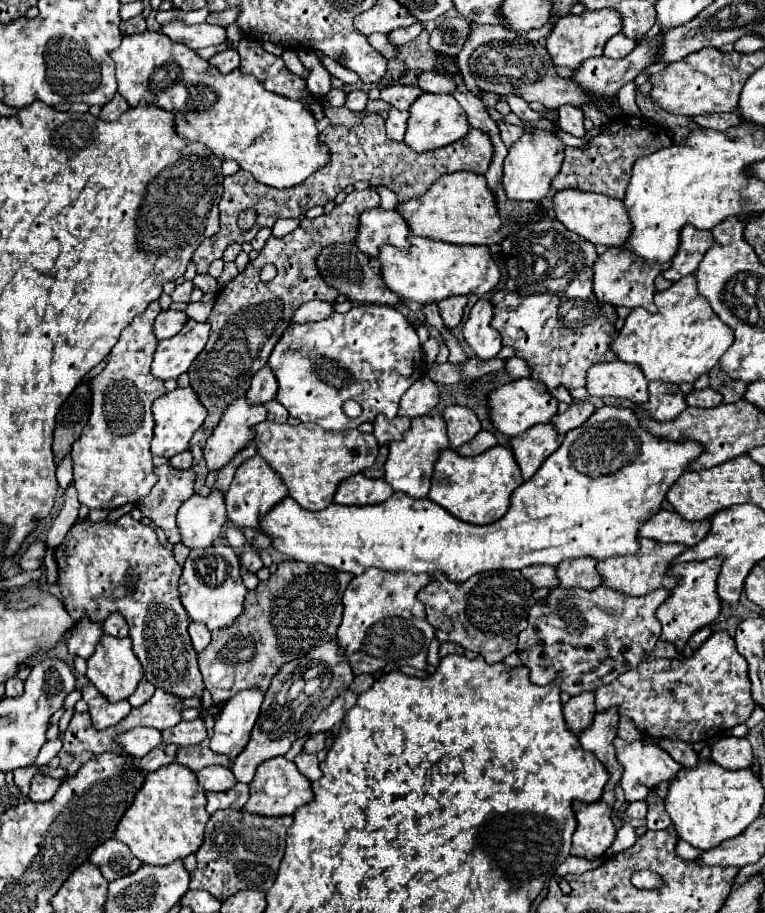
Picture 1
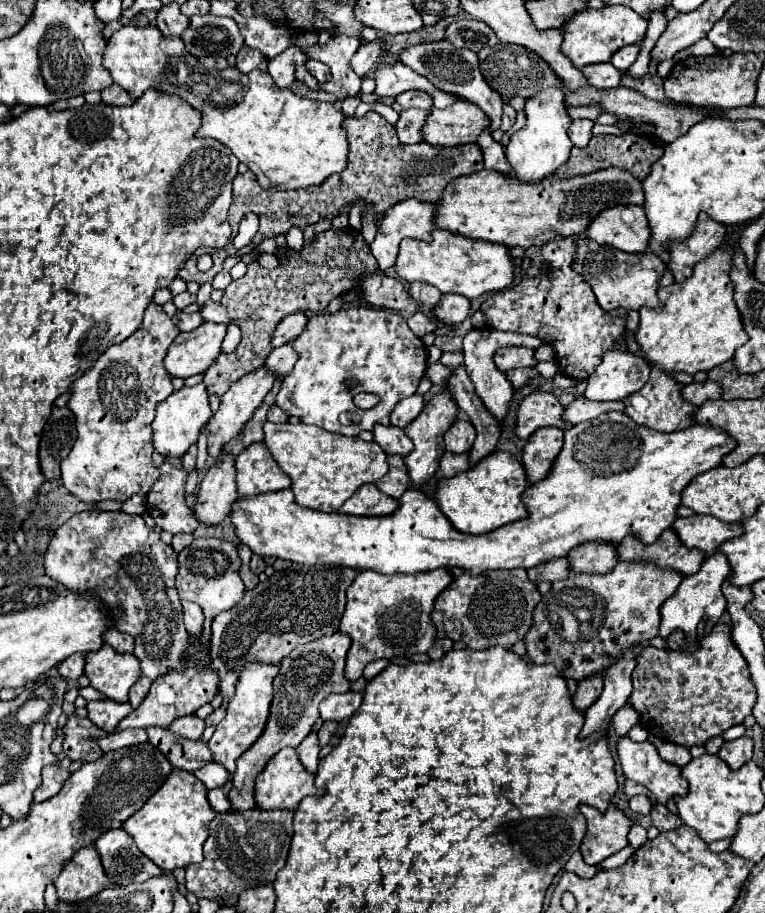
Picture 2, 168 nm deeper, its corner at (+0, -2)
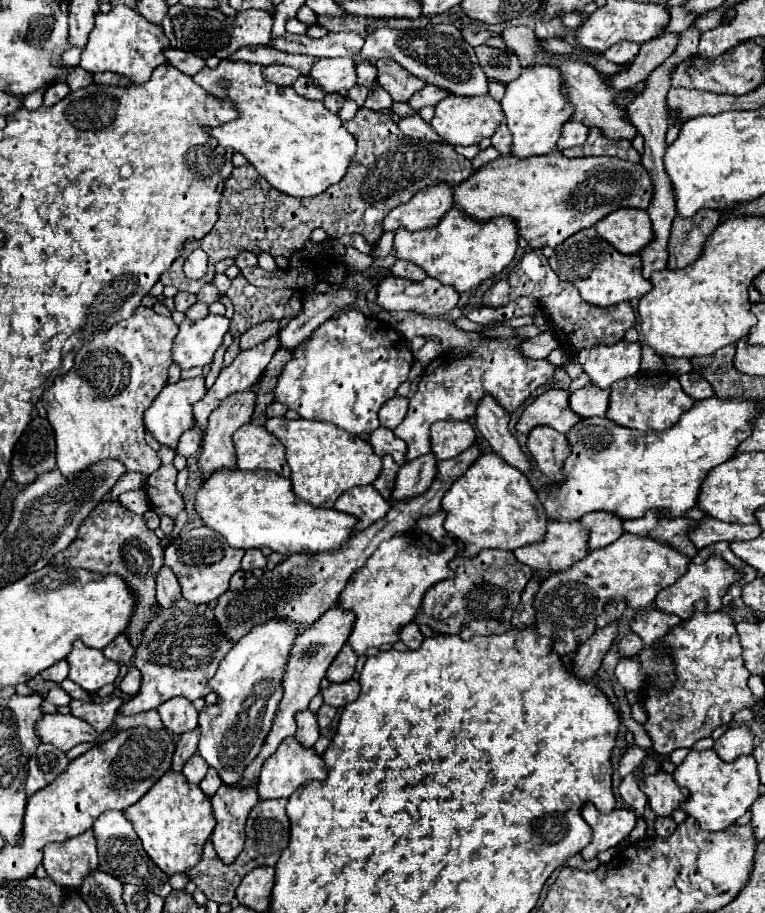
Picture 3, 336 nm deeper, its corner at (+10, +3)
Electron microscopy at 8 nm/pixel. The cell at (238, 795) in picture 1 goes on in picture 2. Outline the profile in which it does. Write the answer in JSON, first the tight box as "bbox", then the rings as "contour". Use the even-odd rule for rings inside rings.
{"bbox":[208,783,232,813],"contour":[[[224,783],[222,787],[216,787],[216,789],[208,791],[208,799],[210,799],[210,805],[212,805],[214,811],[224,813],[224,811],[230,809],[230,801],[228,801],[230,787],[232,787],[232,783]]]}

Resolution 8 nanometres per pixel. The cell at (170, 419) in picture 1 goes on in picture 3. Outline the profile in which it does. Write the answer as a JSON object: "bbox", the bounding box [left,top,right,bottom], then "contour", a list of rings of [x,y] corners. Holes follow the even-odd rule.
{"bbox":[144,376,206,448],"contour":[[[196,376],[192,380],[180,380],[176,384],[168,384],[162,388],[162,392],[154,398],[154,404],[146,410],[144,414],[144,424],[146,430],[162,444],[168,448],[176,448],[178,438],[182,436],[182,432],[190,430],[190,426],[194,426],[194,416],[192,416],[192,404],[198,402],[202,396],[206,394],[204,388],[204,376]]]}

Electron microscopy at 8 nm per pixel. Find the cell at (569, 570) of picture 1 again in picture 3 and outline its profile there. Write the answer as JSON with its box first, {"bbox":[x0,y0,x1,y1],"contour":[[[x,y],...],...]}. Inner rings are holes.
{"bbox":[580,514,622,550],"contour":[[[586,514],[580,522],[588,530],[588,550],[604,548],[622,534],[622,520],[612,514]]]}

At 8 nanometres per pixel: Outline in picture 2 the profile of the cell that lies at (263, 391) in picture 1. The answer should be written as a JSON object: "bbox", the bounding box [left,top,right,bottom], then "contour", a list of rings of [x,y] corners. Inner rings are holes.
{"bbox":[266,343,296,377],"contour":[[[292,343],[272,349],[270,357],[266,359],[266,367],[274,369],[278,373],[278,377],[284,377],[286,373],[290,373],[294,363],[296,363],[296,351],[292,351]]]}

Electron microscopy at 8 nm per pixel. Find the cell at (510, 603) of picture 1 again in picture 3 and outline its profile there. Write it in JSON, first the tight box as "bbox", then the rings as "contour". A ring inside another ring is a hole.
{"bbox":[416,550,532,638],"contour":[[[482,550],[476,558],[456,556],[450,562],[450,568],[456,576],[438,582],[424,594],[424,604],[416,622],[428,626],[432,632],[458,634],[462,638],[504,634],[512,630],[512,616],[520,604],[526,582],[532,578],[532,570],[518,562],[508,550]]]}

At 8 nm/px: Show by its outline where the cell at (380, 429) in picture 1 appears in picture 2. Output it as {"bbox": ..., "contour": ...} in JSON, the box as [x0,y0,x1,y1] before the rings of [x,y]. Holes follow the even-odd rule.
{"bbox":[374,425,414,457],"contour":[[[376,425],[374,427],[374,441],[382,447],[382,451],[386,451],[388,455],[400,455],[406,457],[414,445],[410,441],[410,437],[404,433],[404,429],[394,427],[394,425]]]}

